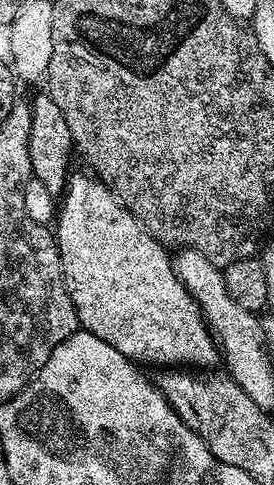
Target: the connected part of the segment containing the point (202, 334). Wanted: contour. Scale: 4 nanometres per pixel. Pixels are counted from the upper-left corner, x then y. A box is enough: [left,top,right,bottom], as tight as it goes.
[56,175,220,370]

